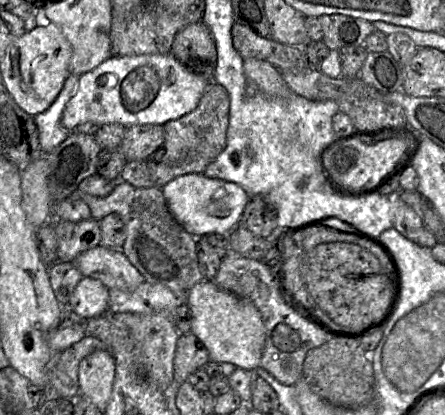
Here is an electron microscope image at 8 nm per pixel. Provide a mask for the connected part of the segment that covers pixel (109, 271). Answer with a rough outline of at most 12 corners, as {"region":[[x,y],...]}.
{"region":[[98,245],[72,263],[83,277],[131,292],[145,281],[121,250]]}

